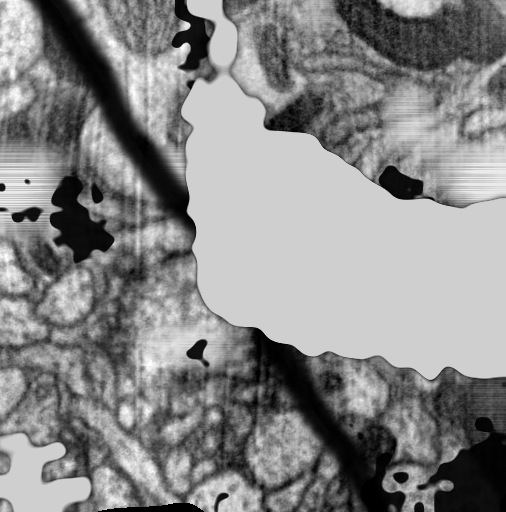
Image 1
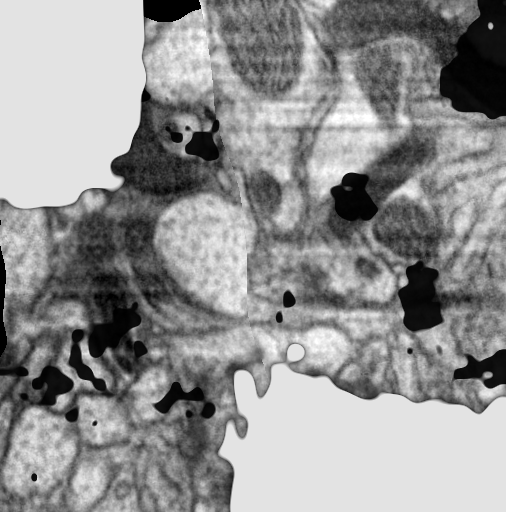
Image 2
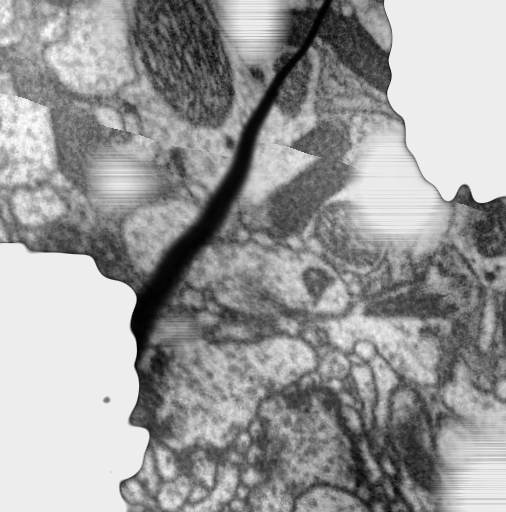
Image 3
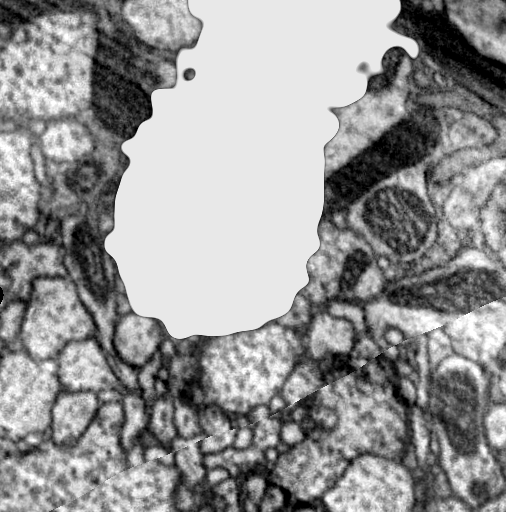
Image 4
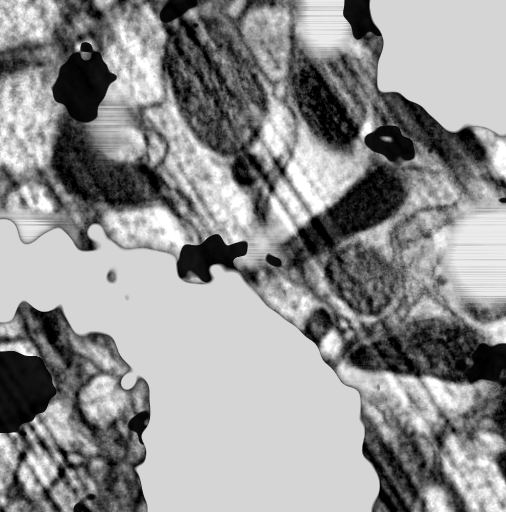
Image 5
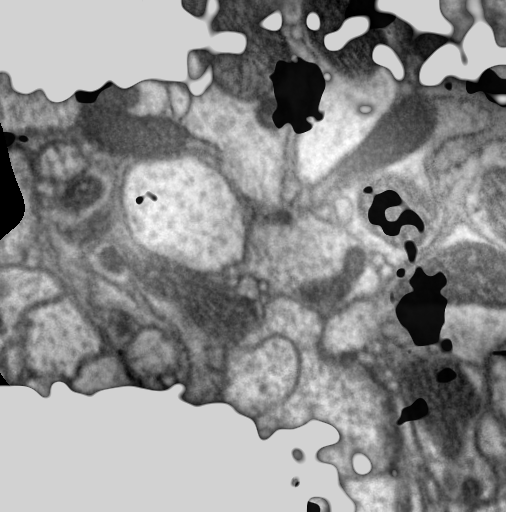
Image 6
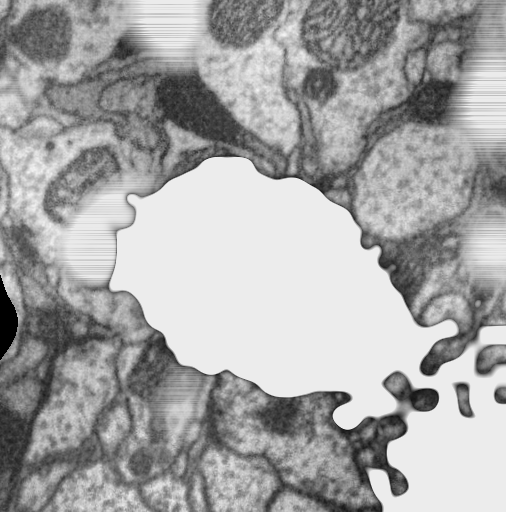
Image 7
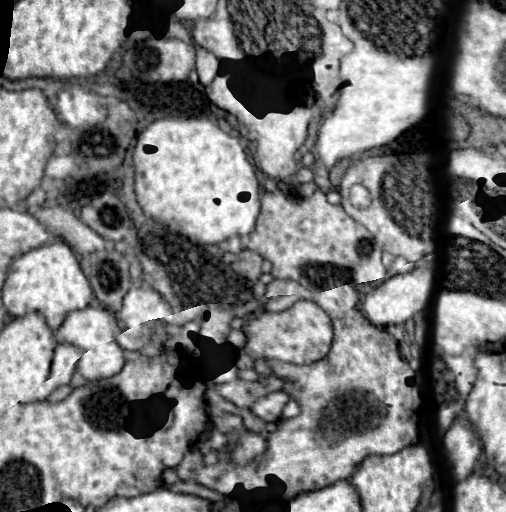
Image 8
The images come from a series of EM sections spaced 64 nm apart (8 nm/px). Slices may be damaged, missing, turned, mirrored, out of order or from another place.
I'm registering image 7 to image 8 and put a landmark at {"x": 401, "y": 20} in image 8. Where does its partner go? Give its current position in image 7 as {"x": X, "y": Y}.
{"x": 241, "y": 4}

